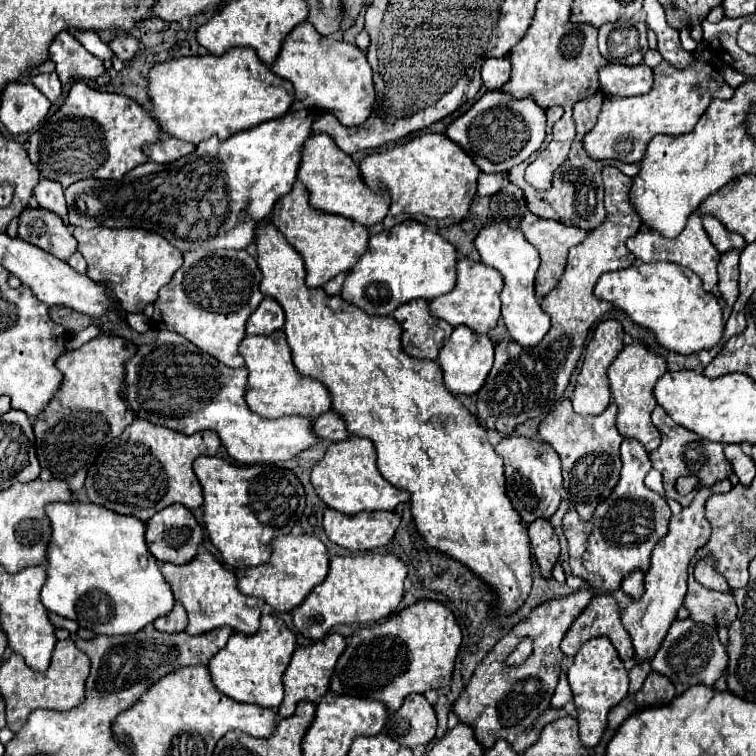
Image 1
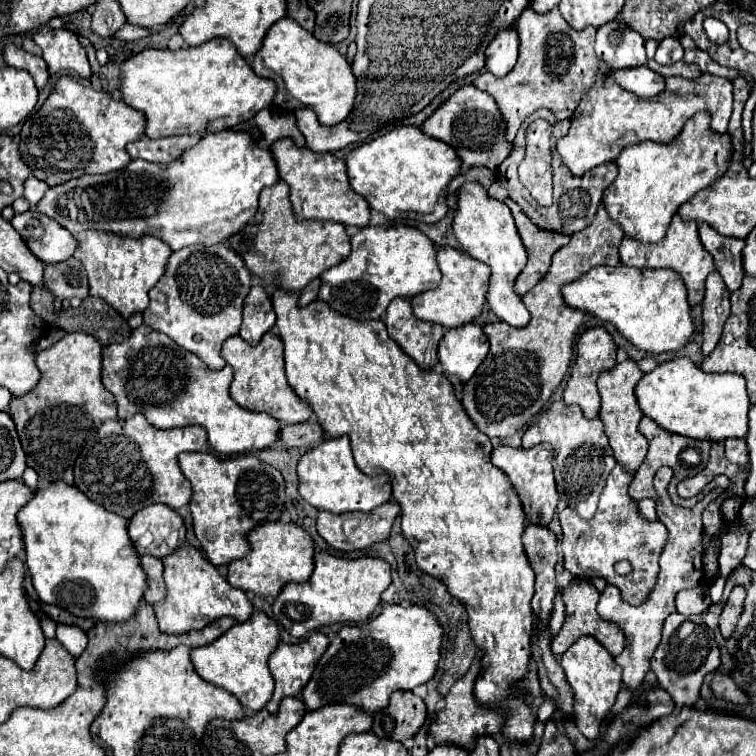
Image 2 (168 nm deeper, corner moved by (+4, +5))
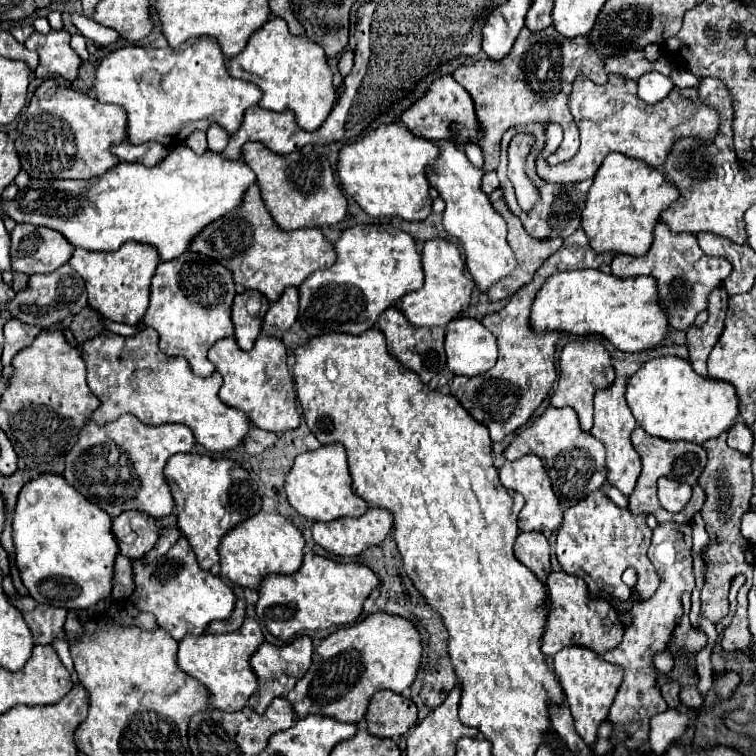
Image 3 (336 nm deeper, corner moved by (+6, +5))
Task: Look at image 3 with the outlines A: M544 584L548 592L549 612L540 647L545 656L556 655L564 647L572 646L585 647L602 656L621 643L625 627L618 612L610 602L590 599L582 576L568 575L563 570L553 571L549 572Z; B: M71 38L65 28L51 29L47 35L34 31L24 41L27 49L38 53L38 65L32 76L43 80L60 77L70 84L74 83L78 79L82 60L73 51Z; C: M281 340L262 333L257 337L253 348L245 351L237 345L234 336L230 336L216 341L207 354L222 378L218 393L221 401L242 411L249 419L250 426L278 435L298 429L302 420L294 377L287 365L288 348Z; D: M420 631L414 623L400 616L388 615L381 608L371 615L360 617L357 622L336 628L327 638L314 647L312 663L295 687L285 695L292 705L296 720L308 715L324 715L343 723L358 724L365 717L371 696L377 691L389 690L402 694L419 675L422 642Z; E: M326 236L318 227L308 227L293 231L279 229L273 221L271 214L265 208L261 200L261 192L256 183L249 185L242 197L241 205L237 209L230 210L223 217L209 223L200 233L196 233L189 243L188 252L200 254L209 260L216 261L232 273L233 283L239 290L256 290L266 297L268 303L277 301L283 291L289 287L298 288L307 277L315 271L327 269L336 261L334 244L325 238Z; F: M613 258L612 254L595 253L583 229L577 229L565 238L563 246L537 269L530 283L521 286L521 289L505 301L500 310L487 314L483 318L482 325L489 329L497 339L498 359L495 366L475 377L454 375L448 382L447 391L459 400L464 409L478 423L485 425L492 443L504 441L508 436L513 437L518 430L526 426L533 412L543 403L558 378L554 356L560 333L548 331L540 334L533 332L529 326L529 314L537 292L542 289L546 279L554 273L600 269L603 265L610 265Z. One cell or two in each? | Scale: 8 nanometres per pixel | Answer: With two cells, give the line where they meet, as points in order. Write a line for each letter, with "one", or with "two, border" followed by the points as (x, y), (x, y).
A: one
B: one
C: one
D: one
E: one
F: one

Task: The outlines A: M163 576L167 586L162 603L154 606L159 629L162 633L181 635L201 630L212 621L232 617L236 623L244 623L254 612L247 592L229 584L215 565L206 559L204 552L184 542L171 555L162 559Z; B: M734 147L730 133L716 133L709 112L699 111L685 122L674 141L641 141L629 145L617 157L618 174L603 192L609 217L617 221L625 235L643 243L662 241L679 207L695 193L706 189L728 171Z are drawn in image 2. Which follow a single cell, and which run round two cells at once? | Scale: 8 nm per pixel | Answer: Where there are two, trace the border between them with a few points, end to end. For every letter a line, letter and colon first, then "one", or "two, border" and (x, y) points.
A: one
B: one

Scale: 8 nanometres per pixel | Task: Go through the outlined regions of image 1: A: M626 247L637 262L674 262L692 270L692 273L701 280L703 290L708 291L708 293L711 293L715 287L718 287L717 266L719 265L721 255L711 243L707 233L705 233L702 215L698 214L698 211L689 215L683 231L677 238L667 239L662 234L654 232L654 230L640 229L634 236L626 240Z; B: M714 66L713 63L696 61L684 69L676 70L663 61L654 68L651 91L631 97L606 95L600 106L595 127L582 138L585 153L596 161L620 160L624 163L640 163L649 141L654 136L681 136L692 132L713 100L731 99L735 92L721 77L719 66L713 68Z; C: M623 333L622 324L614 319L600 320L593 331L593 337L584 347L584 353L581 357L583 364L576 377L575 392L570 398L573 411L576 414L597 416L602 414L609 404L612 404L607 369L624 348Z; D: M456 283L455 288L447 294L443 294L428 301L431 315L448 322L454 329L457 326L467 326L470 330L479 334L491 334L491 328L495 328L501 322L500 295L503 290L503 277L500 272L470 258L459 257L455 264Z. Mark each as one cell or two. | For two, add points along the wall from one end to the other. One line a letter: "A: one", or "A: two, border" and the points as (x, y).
A: one
B: one
C: one
D: one

